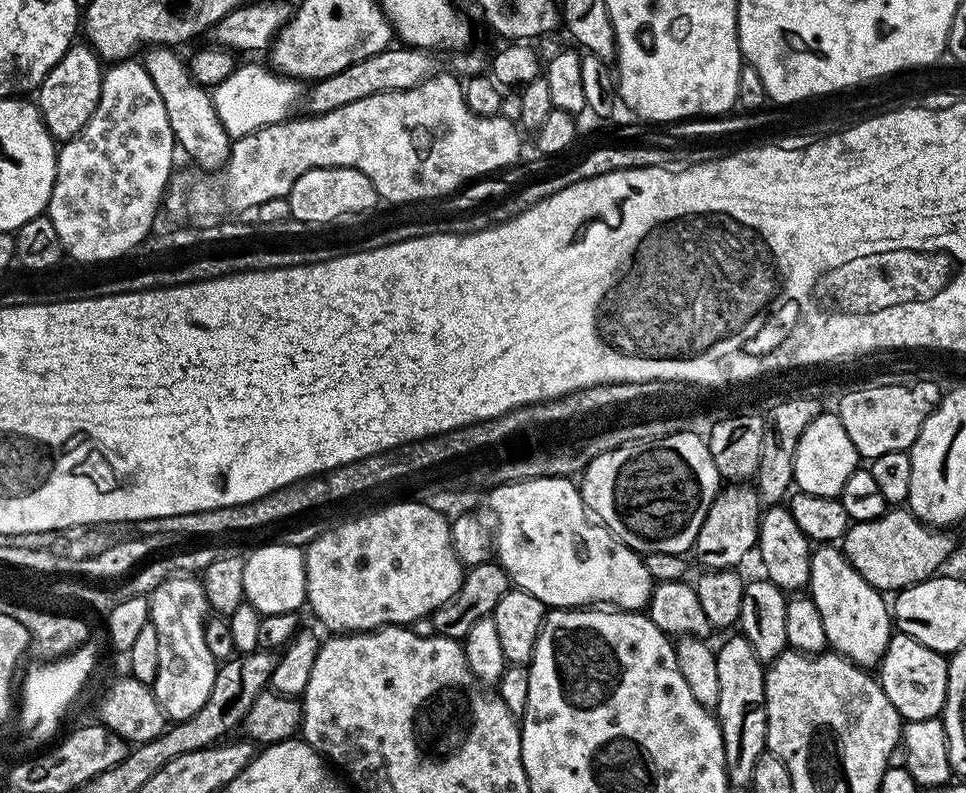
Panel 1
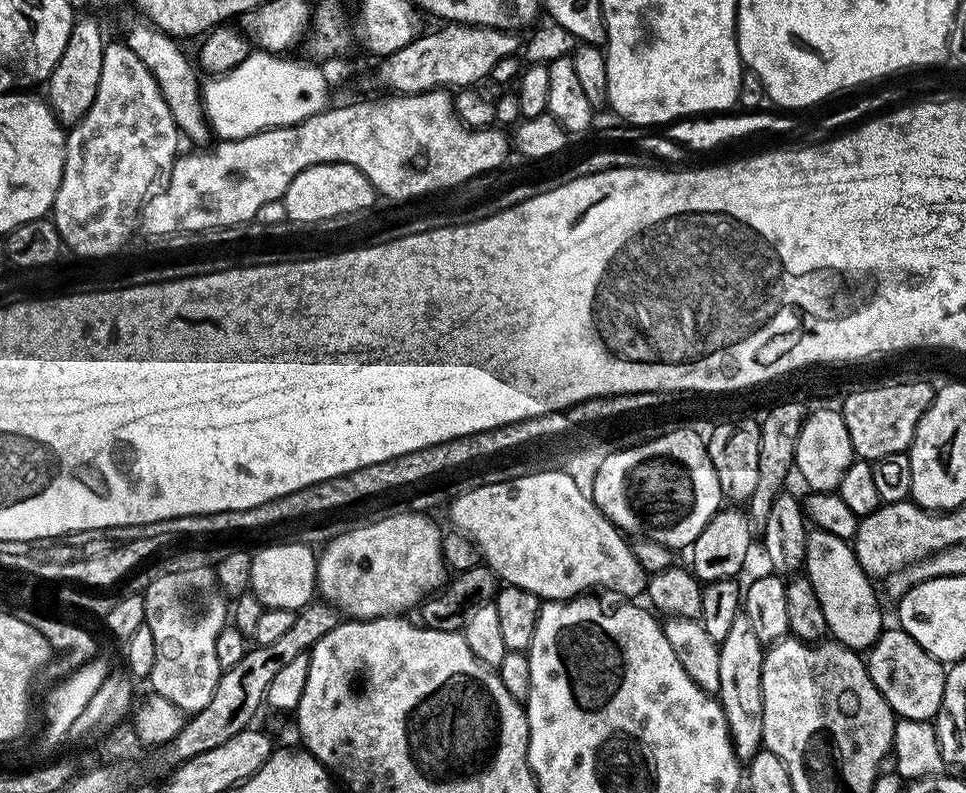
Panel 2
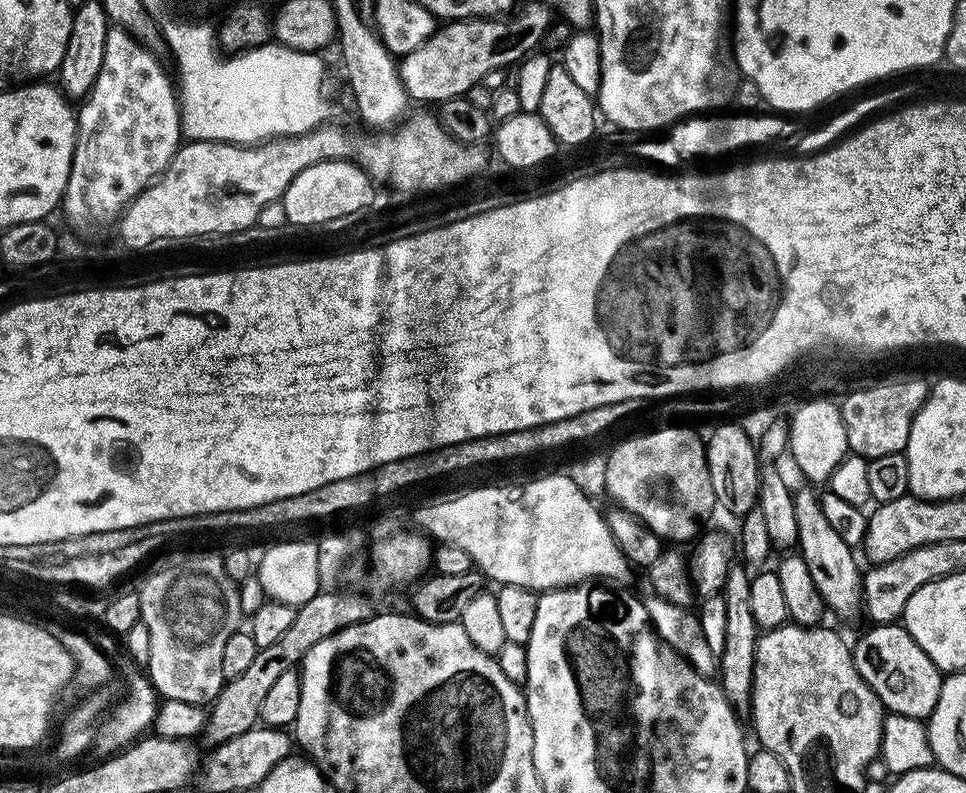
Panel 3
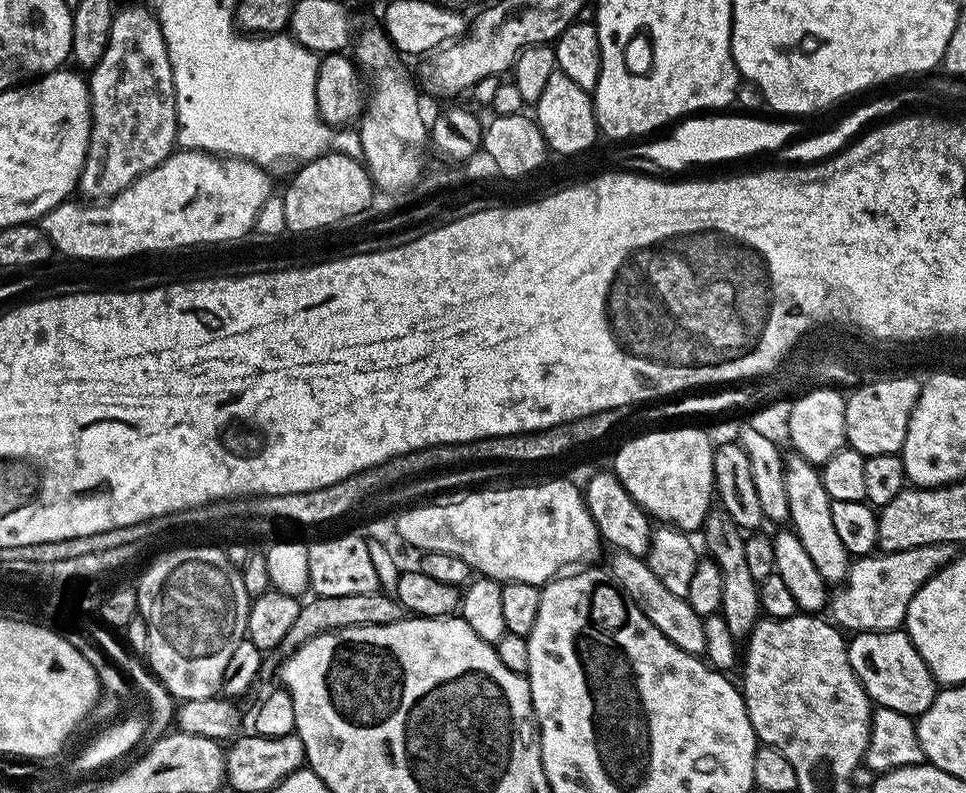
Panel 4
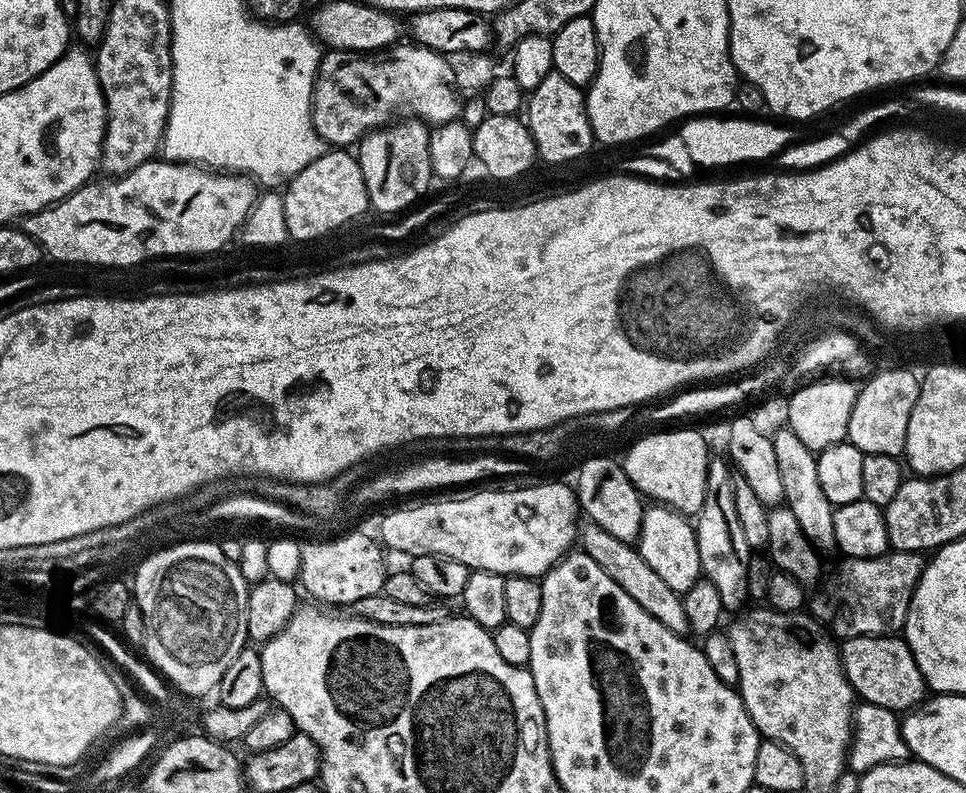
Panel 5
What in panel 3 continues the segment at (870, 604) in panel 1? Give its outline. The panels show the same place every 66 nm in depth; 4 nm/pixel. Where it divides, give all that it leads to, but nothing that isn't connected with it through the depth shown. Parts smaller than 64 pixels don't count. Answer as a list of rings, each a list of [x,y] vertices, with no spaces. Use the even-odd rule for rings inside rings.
[[[811,487],[808,488],[795,493],[794,512],[798,518],[798,534],[800,535],[798,555],[804,559],[806,567],[814,577],[814,586],[818,586],[818,594],[822,594],[825,609],[830,610],[831,615],[833,612],[834,615],[841,616],[844,620],[856,620],[862,616],[862,568],[856,565],[857,553],[850,546],[846,546],[846,542],[842,542],[842,534],[838,534],[838,530],[830,526],[826,514],[822,514],[820,496],[812,493]]]

